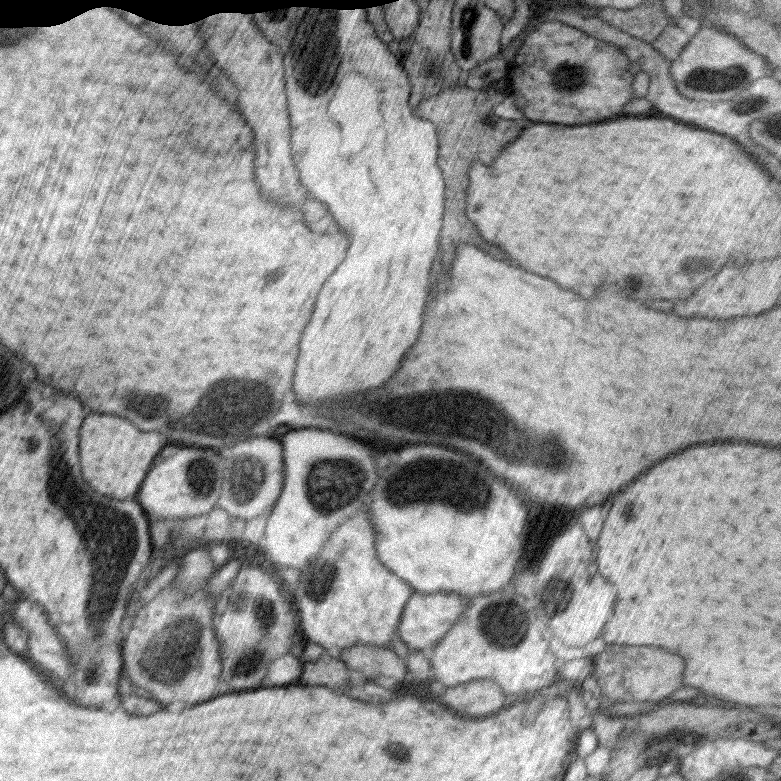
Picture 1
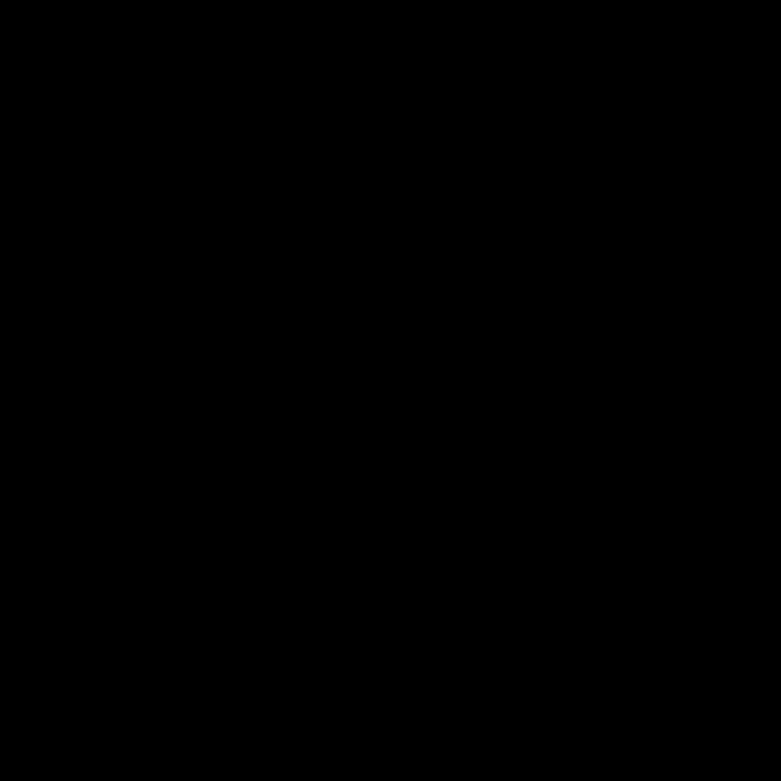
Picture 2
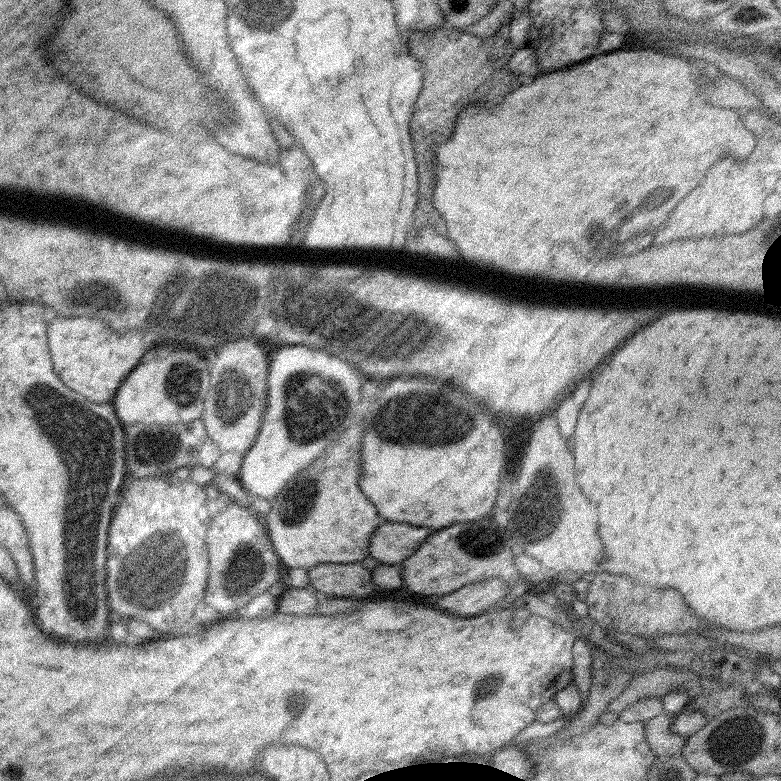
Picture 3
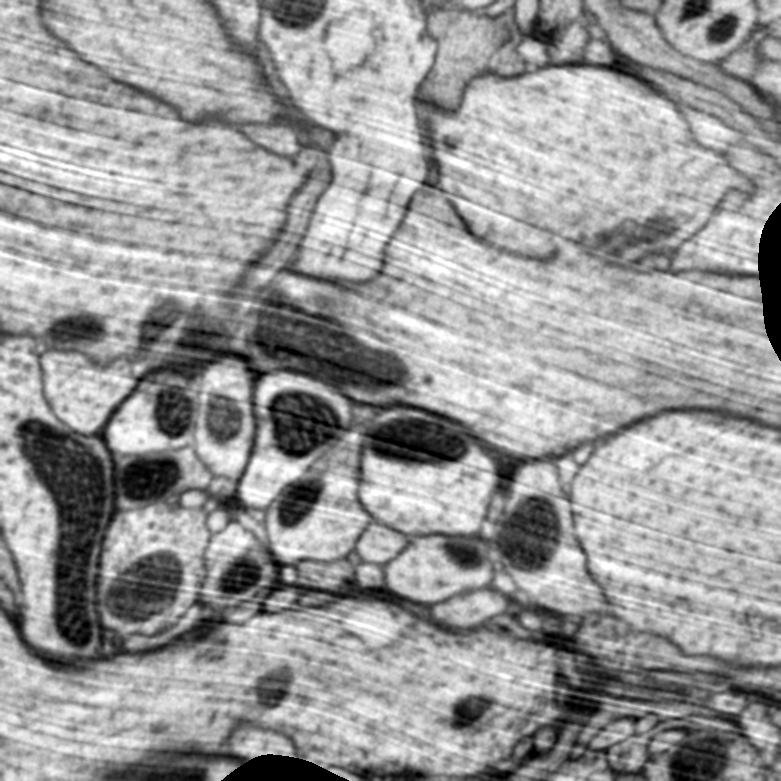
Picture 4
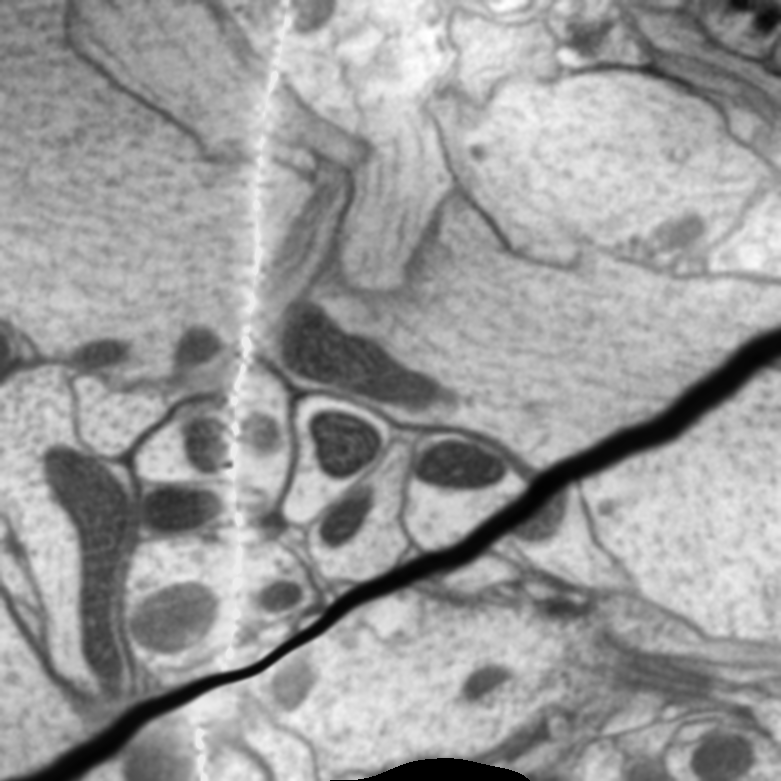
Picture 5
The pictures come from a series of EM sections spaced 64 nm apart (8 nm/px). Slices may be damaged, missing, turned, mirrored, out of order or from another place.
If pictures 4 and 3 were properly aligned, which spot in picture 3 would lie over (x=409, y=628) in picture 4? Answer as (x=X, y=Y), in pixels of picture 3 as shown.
(x=427, y=619)

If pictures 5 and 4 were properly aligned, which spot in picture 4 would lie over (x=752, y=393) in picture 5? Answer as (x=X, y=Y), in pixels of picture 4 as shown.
(x=744, y=451)

